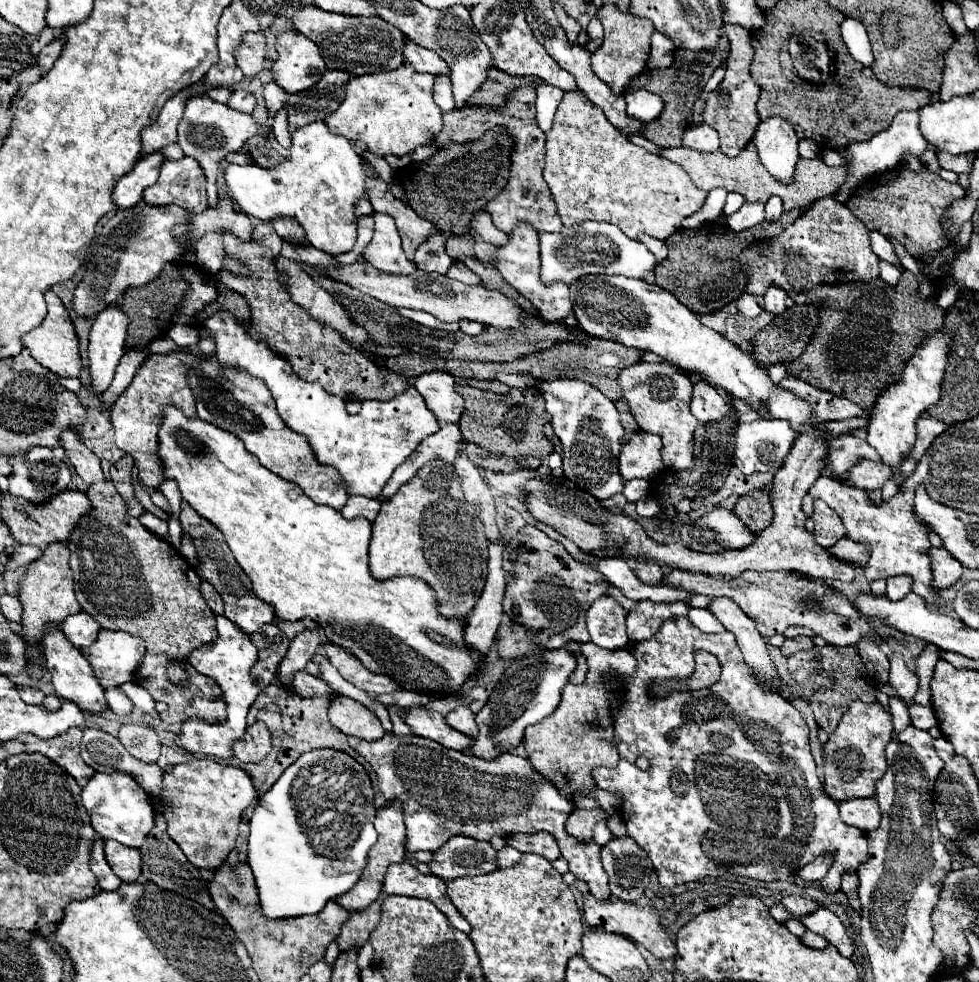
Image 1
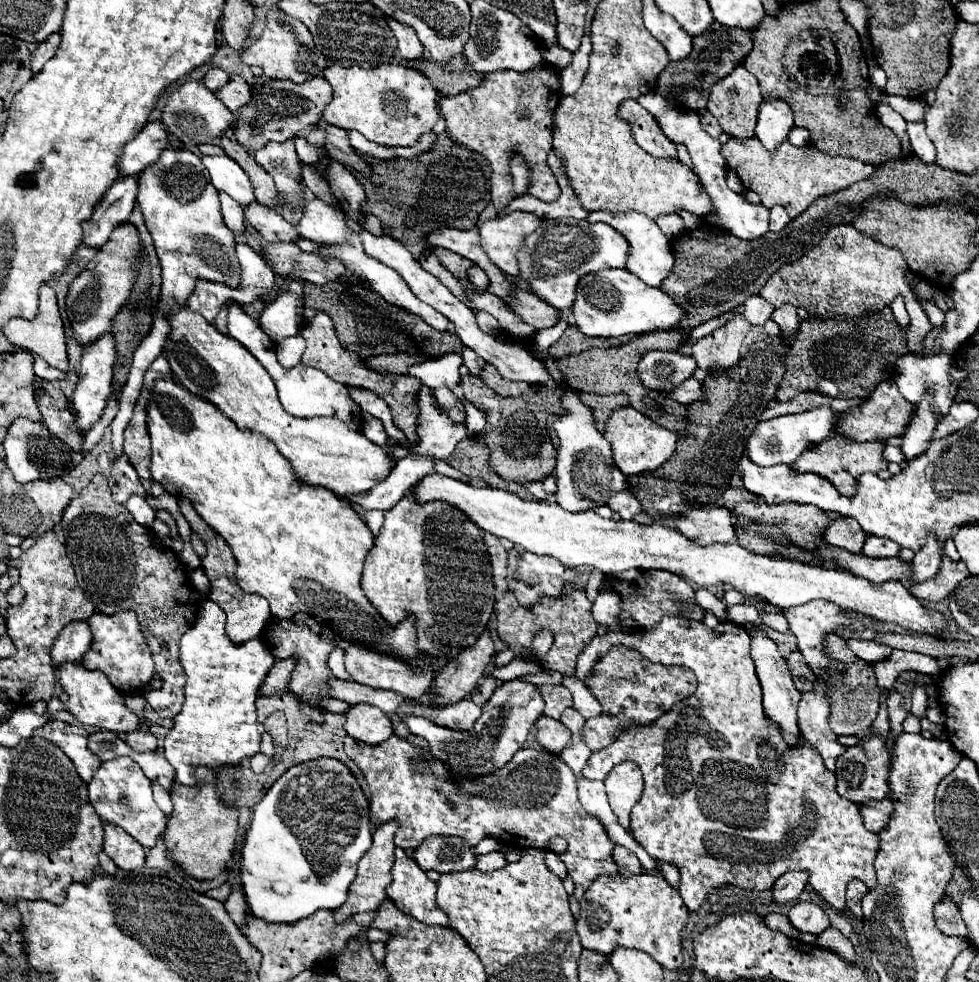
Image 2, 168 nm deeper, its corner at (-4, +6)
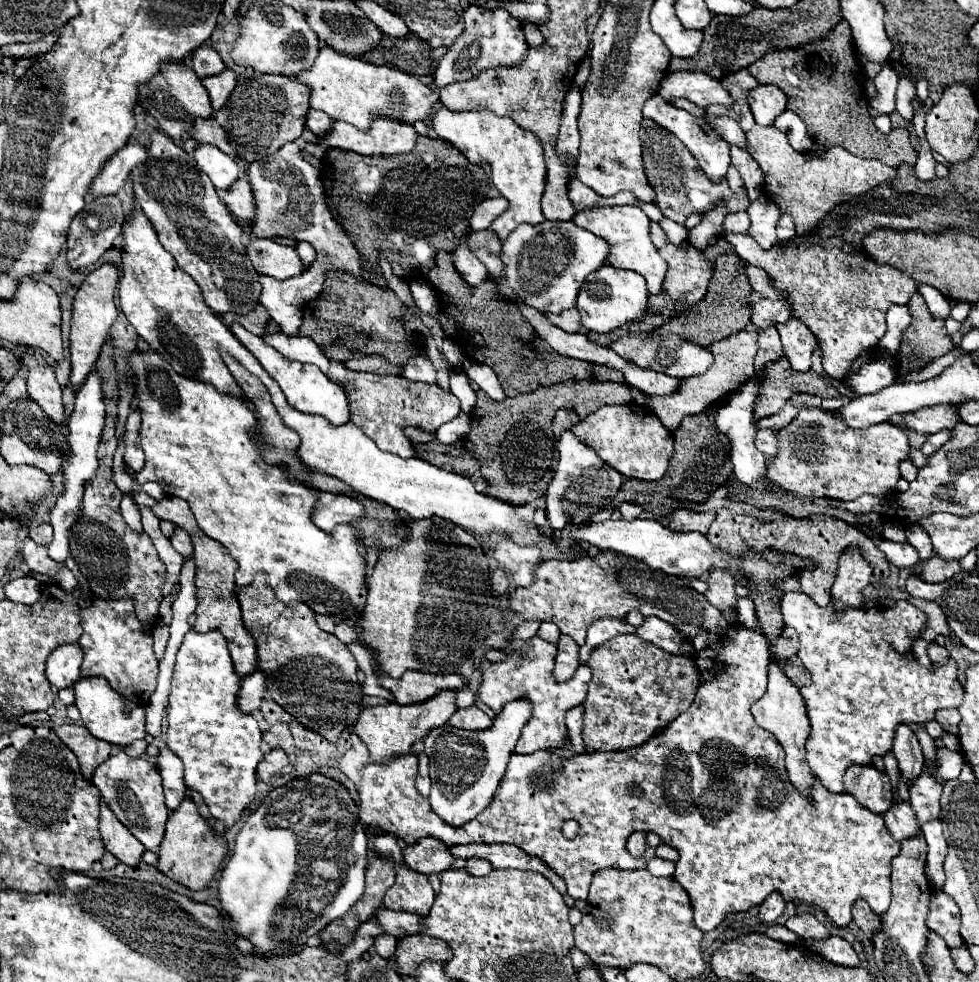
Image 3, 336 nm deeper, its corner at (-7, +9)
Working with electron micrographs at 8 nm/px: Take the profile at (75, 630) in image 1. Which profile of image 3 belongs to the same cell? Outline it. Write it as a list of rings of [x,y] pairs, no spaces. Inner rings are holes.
[[[62,644],[48,656],[46,678],[58,690],[68,688],[74,684],[74,680],[80,678],[80,664],[82,664],[80,644]]]

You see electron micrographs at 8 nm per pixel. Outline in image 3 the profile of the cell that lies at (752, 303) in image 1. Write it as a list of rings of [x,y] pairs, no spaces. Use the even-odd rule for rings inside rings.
[[[762,298],[752,306],[752,324],[756,328],[768,328],[778,322],[786,322],[790,318],[790,310],[786,302],[782,300],[772,300],[772,298]]]

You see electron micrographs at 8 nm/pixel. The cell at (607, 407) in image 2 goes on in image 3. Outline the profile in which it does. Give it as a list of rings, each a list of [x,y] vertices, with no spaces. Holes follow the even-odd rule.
[[[568,380],[538,388],[528,394],[518,394],[502,402],[488,398],[482,390],[476,390],[476,396],[478,400],[470,416],[472,430],[468,434],[468,440],[472,440],[480,470],[490,482],[490,488],[486,492],[494,498],[510,498],[510,502],[514,502],[516,506],[544,496],[554,476],[558,464],[558,446],[552,432],[552,420],[556,410],[574,410],[580,420],[584,420],[600,406],[628,404],[632,400],[624,384],[598,380]]]

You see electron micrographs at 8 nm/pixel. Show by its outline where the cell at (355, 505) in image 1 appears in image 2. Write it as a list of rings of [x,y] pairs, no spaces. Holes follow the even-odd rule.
[[[353,505],[353,509],[361,515],[361,519],[371,529],[373,535],[377,535],[381,531],[381,527],[383,527],[383,513],[381,511],[363,511],[359,505]]]

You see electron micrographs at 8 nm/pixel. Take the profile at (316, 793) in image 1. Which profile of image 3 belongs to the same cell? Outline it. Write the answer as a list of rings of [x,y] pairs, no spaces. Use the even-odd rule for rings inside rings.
[[[308,774],[304,778],[292,778],[288,784],[280,786],[280,788],[274,788],[262,800],[262,804],[256,808],[256,812],[252,812],[248,816],[246,824],[242,826],[240,834],[236,836],[234,852],[232,852],[228,864],[222,870],[218,892],[220,892],[222,910],[226,910],[230,914],[230,918],[232,918],[232,924],[230,924],[232,930],[236,934],[246,936],[258,948],[258,954],[264,954],[264,956],[282,954],[288,948],[302,946],[306,942],[306,938],[310,938],[312,934],[320,932],[328,922],[332,922],[332,920],[340,918],[342,914],[346,914],[360,900],[360,896],[364,894],[364,870],[368,866],[368,856],[366,856],[368,854],[368,838],[366,838],[366,832],[364,832],[364,826],[360,824],[358,812],[360,812],[360,808],[352,800],[352,796],[350,796],[350,792],[348,792],[348,788],[344,784],[340,784],[338,780],[328,778],[324,774]]]

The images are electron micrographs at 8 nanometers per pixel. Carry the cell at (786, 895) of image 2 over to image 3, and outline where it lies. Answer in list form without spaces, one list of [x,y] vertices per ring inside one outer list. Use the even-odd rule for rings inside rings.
[[[772,892],[772,894],[762,902],[758,916],[760,916],[762,922],[772,924],[772,922],[776,922],[776,920],[784,914],[784,910],[786,910],[786,900],[782,898],[780,892]]]

